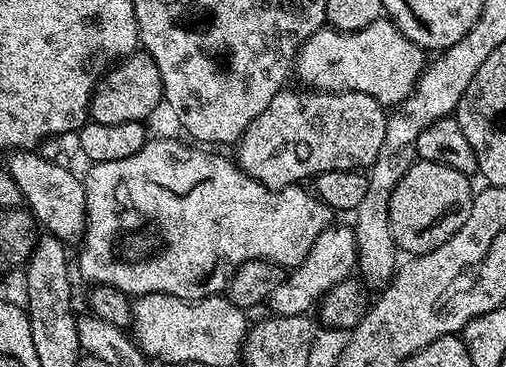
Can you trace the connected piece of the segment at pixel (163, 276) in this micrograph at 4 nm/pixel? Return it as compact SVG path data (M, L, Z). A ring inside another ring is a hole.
M157 137L146 140L145 146L128 159L111 159L110 161L95 161L83 173L85 183L85 198L87 199L87 219L85 220L85 236L79 242L81 254L76 254L75 265L81 268L83 276L93 285L110 285L119 291L128 293L130 298L136 299L148 293L162 293L175 295L179 299L203 299L220 294L226 288L233 272L248 260L273 261L284 267L296 267L303 263L307 251L319 239L319 235L328 229L334 220L334 210L328 209L317 197L316 192L309 193L300 184L288 185L286 189L269 189L263 183L251 179L241 170L236 160L220 157L220 152L210 151L205 147L188 149L181 141L172 141L169 137Z

